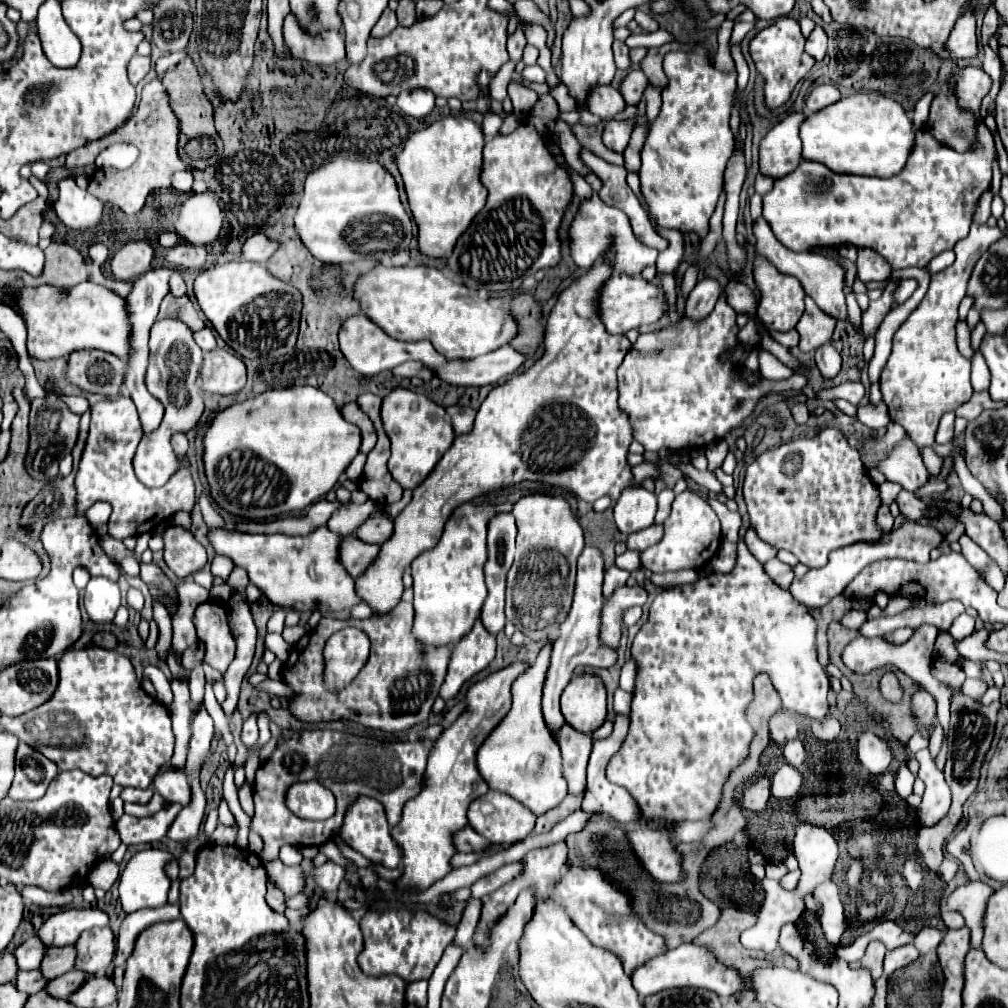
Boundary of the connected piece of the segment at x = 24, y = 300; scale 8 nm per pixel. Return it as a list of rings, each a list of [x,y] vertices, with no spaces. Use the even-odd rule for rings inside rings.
[[[84,281],[68,290],[63,290],[51,285],[41,285],[34,288],[4,289],[9,292],[24,315],[26,327],[28,327],[28,353],[36,359],[54,359],[64,357],[78,349],[102,349],[108,353],[118,355],[120,359],[128,359],[132,353],[132,325],[130,315],[126,309],[126,299],[116,295],[114,291],[108,291],[106,287],[89,281]]]

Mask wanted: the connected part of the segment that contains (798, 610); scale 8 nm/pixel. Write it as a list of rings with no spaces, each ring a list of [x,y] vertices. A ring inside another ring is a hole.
[[[740,539],[732,573],[710,573],[696,583],[662,591],[654,599],[650,617],[632,643],[632,659],[636,663],[632,723],[622,749],[612,757],[606,773],[608,781],[624,787],[640,809],[642,821],[636,825],[618,823],[626,837],[630,837],[640,865],[656,883],[680,883],[686,879],[686,873],[680,865],[682,855],[678,843],[670,837],[668,829],[680,821],[710,819],[722,801],[722,787],[730,773],[746,761],[750,741],[756,735],[746,721],[746,709],[754,699],[752,679],[758,673],[768,673],[786,709],[794,709],[814,721],[826,719],[828,679],[818,663],[816,619],[804,603],[796,601],[788,589],[778,587],[766,575],[764,565],[754,559],[744,539]],[[648,819],[660,821],[660,825],[652,829]]]

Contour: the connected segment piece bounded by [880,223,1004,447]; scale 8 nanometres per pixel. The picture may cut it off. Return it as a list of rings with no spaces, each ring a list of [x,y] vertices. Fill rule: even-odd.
[[[972,223],[970,233],[954,245],[956,261],[930,277],[926,297],[894,335],[892,355],[880,375],[880,389],[890,409],[890,419],[902,425],[918,447],[934,445],[940,417],[956,411],[974,393],[970,385],[970,361],[956,349],[958,305],[966,295],[966,283],[976,261],[1000,237],[1004,233],[998,227]]]

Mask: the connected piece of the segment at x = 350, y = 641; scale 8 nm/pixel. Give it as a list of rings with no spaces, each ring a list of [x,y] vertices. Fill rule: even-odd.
[[[346,627],[334,633],[324,649],[326,683],[332,691],[346,687],[360,673],[368,659],[370,639],[360,629]]]

